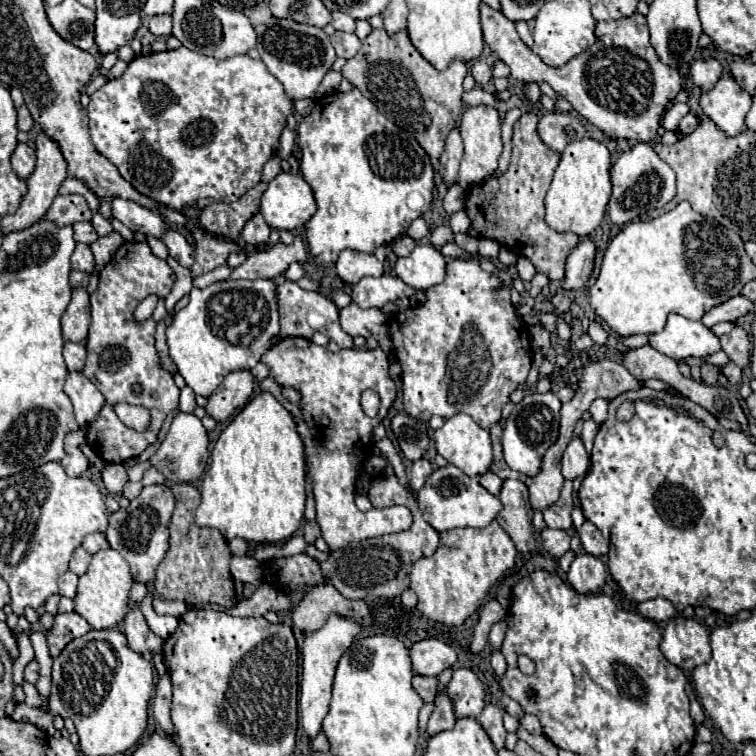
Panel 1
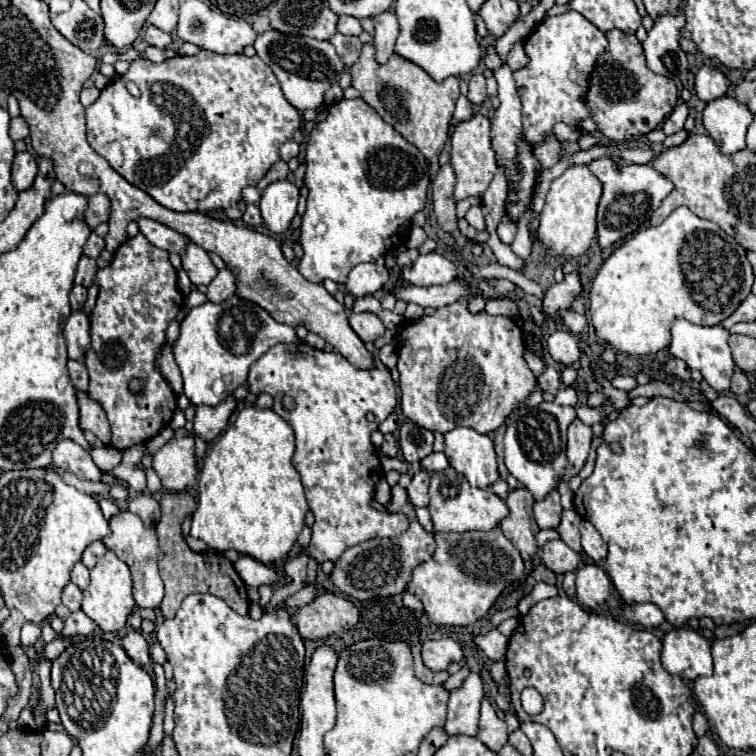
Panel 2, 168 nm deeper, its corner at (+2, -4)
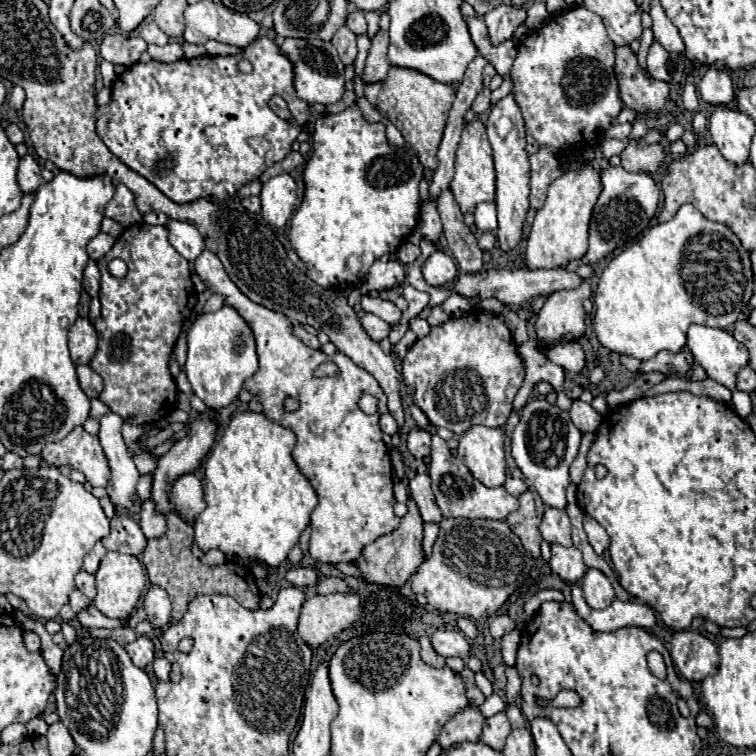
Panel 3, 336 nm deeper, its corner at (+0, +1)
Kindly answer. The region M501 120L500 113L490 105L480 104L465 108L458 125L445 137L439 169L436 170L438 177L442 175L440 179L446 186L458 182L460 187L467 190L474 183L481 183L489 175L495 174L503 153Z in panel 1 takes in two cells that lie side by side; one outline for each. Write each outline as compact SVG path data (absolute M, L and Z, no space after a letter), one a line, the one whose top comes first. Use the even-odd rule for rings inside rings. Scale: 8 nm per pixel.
M480 104L467 106L458 122L460 135L463 139L464 155L459 166L458 185L465 190L474 183L481 183L489 175L495 174L501 153L503 142L501 136L500 113L490 105Z
M454 126L448 136L445 137L445 145L439 159L438 177L446 186L453 185L459 178L459 166L464 155L463 139L459 126Z

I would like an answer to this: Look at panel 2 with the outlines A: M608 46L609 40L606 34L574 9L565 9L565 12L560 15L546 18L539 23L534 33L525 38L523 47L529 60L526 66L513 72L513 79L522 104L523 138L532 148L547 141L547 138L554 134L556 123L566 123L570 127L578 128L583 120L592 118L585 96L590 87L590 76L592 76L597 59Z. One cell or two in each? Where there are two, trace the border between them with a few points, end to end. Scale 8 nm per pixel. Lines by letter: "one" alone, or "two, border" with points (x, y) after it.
A: one

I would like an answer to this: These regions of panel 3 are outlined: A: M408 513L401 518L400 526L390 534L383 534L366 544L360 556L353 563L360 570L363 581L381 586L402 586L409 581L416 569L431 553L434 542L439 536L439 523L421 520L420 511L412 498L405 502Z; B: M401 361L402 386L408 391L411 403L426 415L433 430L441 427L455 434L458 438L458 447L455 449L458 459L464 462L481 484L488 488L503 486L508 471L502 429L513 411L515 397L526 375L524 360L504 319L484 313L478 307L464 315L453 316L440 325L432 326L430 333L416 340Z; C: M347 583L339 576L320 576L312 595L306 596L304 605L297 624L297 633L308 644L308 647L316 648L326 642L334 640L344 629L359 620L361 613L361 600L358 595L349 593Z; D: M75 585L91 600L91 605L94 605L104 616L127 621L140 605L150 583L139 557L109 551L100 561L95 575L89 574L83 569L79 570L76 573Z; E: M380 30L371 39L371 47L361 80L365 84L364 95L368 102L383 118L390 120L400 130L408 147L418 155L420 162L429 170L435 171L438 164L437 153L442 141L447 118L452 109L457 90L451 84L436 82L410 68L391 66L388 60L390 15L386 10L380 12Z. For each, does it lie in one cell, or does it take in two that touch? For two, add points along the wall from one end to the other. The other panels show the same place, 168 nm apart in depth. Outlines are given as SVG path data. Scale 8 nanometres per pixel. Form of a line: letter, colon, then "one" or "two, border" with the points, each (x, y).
A: two, border (425, 522), (422, 525), (422, 549), (425, 556)
B: two, border (501, 430), (495, 427), (475, 424), (470, 425), (460, 435), (456, 436)
C: two, border (314, 593), (331, 593), (348, 593)
D: two, border (95, 575), (94, 586), (96, 593), (93, 601)
E: two, border (391, 66), (383, 79), (370, 81), (365, 85)

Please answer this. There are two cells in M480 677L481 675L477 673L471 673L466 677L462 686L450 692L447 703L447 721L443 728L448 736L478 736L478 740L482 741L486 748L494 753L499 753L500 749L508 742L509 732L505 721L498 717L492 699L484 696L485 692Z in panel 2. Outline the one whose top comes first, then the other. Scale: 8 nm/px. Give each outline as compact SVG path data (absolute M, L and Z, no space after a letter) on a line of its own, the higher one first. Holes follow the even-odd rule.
M471 673L464 684L450 692L447 703L447 721L443 728L448 736L478 734L481 700L485 697L481 675Z
M482 698L477 736L486 748L499 753L508 742L509 732L505 721L498 717L495 709L492 699Z

